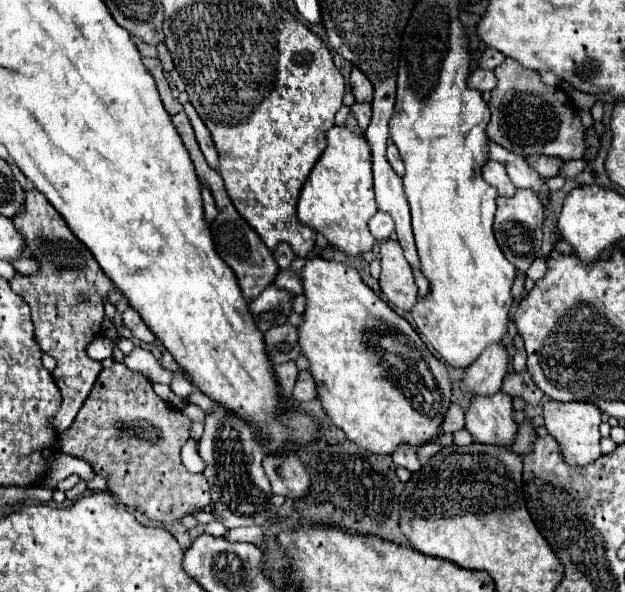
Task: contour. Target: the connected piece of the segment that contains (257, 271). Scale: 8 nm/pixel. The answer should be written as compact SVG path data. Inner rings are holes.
M145 57L145 59L143 59L143 65L147 67L147 71L149 71L149 73L155 77L155 81L157 81L157 89L159 89L161 101L163 101L163 105L165 105L165 109L167 109L167 113L169 113L169 117L171 117L171 121L173 121L173 125L175 125L175 129L177 129L177 133L179 133L183 145L185 145L185 149L187 149L189 155L191 155L191 161L193 161L195 171L197 171L197 179L201 181L201 189L209 189L211 195L213 195L213 199L215 199L215 205L217 205L217 211L219 211L217 221L211 225L215 249L217 249L219 257L233 269L233 273L235 273L235 277L237 277L237 283L239 283L239 287L241 287L241 295L243 295L247 301L251 301L251 299L255 299L265 287L269 287L269 285L273 283L273 279L275 279L279 267L277 267L277 263L275 263L271 251L267 249L267 245L261 241L261 237L259 237L253 229L249 229L249 223L247 223L247 221L237 213L237 209L233 207L233 203L231 203L231 199L229 199L229 195L227 195L227 191L225 191L225 185L223 185L221 175L219 175L215 169L211 169L211 167L207 165L203 153L201 153L201 149L199 149L199 145L197 145L195 133L193 133L193 129L191 129L191 123L189 123L189 119L187 119L185 111L183 111L183 105L173 97L173 93L171 93L171 89L169 89L169 83L167 83L165 73L161 71L159 59L149 59L149 57Z

